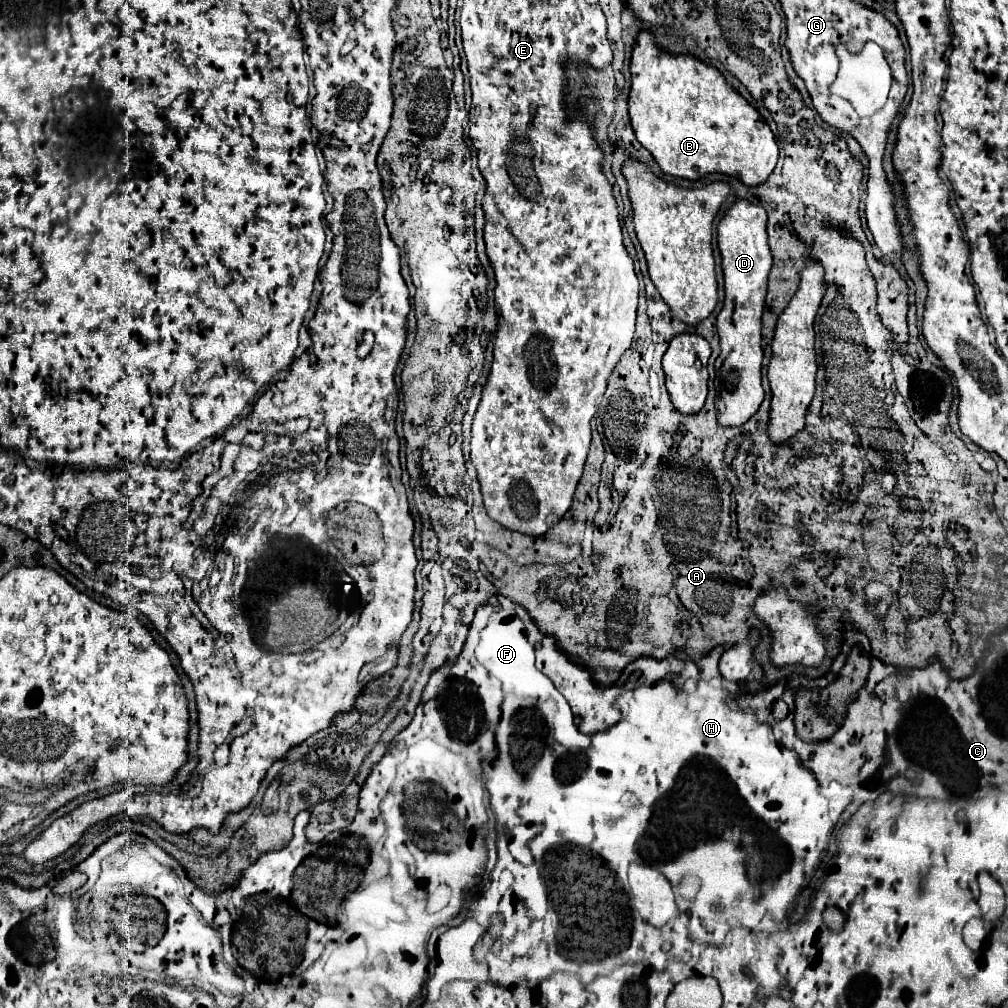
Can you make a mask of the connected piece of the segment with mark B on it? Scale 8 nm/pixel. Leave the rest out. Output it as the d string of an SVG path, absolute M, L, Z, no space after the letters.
M640 33L632 51L630 73L632 87L628 111L632 129L640 145L652 153L664 173L688 181L702 179L710 173L722 173L740 179L748 187L756 187L770 177L778 161L778 145L772 129L740 93L728 87L726 79L714 67L694 59L692 55L672 57L654 45L650 33Z

